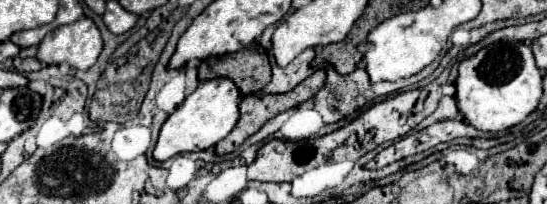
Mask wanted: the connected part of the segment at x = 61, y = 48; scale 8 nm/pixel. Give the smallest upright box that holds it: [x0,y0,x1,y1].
[37,17,103,69]

